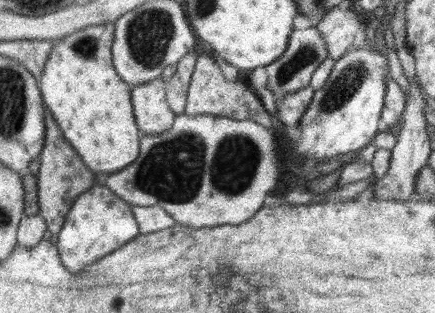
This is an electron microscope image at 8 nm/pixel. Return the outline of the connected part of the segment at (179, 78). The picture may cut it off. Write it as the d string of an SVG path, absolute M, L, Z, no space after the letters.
M192 50L177 64L175 74L169 79L166 86L166 100L168 106L176 115L184 113L190 81L196 66L198 54Z

